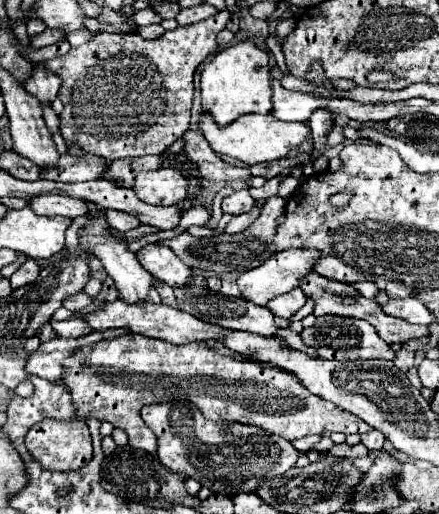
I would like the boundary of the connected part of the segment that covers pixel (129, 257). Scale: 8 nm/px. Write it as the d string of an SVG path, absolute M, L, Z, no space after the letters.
M95 219L89 225L85 225L81 231L81 247L101 259L107 275L115 281L115 287L119 291L119 299L123 299L125 303L147 303L147 295L153 285L153 277L149 275L149 271L145 271L145 267L141 267L135 253L131 253L127 249L125 241L115 239L109 231L103 231L103 229L105 229L105 223L101 219Z

